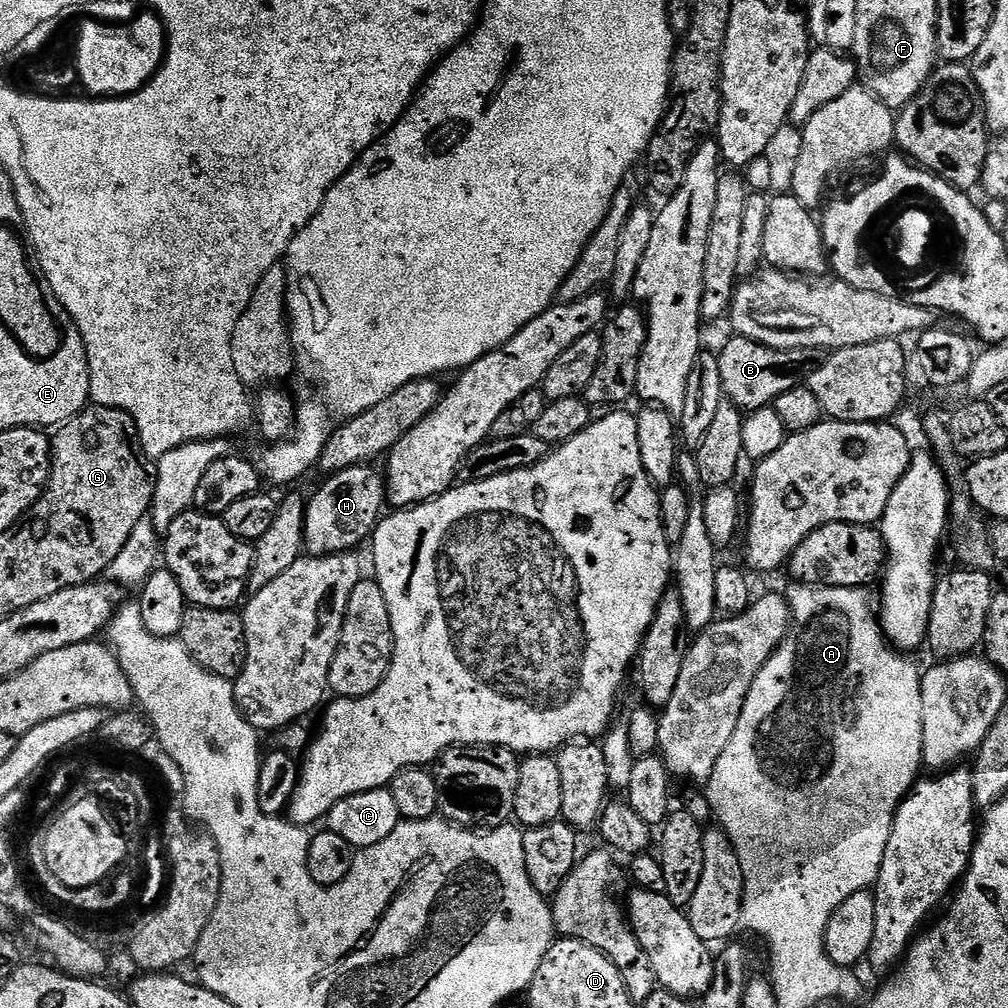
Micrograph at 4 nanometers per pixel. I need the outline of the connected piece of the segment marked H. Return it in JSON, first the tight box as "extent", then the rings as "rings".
{"extent":[305,464,386,556],"rings":[[[359,464],[331,473],[325,480],[328,481],[306,500],[305,549],[314,556],[352,552],[371,537],[382,519],[383,508],[386,508],[385,473],[372,464]]]}

